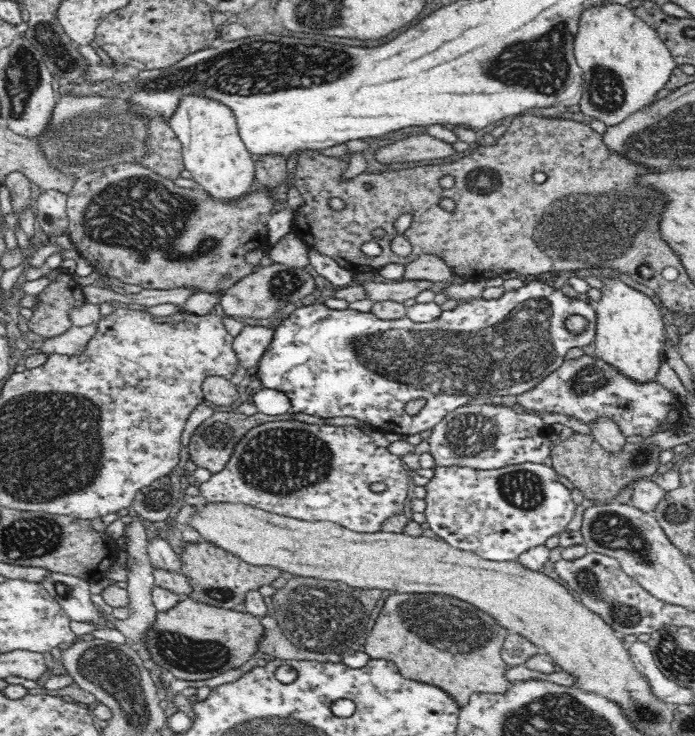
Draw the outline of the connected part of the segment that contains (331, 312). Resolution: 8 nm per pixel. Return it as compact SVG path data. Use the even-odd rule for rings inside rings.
M531 282L527 286L520 287L517 290L505 291L502 298L496 300L486 300L484 297L479 299L469 299L465 302L458 302L454 309L442 311L440 316L427 323L412 322L407 316L401 319L387 321L378 318L372 311L361 312L347 307L346 309L332 309L324 303L302 305L288 316L280 324L273 328L273 337L269 342L266 350L262 353L260 360L257 362L257 376L262 388L274 389L284 393L291 404L290 412L304 412L310 416L320 416L320 418L356 418L363 422L364 426L370 426L380 432L394 432L403 436L414 436L424 430L432 430L434 426L444 420L444 416L456 410L458 407L468 405L476 400L484 402L490 401L494 396L506 396L507 394L519 395L531 388L534 388L543 378L554 372L566 359L566 352L570 348L578 348L592 342L595 338L595 312L593 311L592 302L584 296L577 298L568 298L561 291L556 291L559 286L547 286L542 282ZM570 316L583 316L587 324L592 328L589 330L570 331L566 327L566 320ZM415 398L424 398L426 404L419 410L416 415L408 415L404 412L404 405L408 400Z

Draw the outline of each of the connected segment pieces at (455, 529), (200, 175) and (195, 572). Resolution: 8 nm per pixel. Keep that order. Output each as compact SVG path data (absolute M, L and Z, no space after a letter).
M541 463L503 466L492 470L476 470L460 466L434 467L434 478L425 485L424 516L430 529L441 542L457 550L470 551L488 561L517 561L534 546L545 545L547 538L560 534L573 519L577 505L571 490L558 482L553 467Z
M200 93L180 95L167 123L182 145L184 169L189 170L200 188L206 189L210 195L218 200L233 201L257 185L255 156L243 144L236 117L230 107Z
M183 542L180 552L180 573L189 582L188 596L194 600L228 610L242 604L248 590L257 590L262 584L280 576L280 569L274 566L254 566L247 564L234 554L214 545L212 542Z

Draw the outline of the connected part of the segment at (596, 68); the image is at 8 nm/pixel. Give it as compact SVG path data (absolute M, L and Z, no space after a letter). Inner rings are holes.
M618 3L586 6L578 18L574 42L578 67L583 71L581 111L612 126L654 102L654 94L670 80L676 63L654 28Z

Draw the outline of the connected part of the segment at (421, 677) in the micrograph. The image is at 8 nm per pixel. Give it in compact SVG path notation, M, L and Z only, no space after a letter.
M440 593L392 594L378 612L363 651L370 659L393 662L404 678L446 690L462 706L472 693L503 693L510 688L505 679L508 666L501 657L503 638L509 633L486 612L457 598Z

